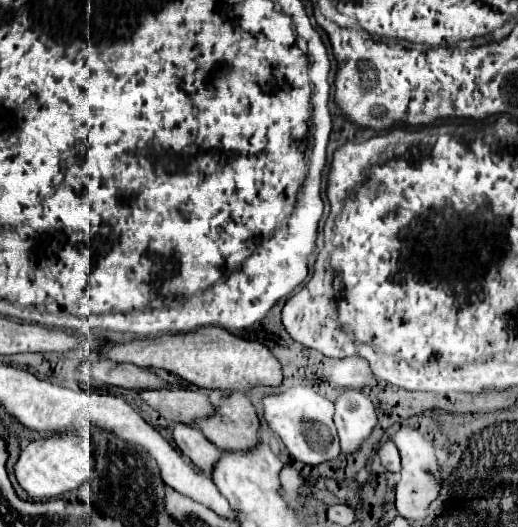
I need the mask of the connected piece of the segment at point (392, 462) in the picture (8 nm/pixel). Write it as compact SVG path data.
M388 441L388 443L382 447L380 459L382 459L382 465L384 465L388 471L392 471L392 473L400 471L400 455L398 455L398 449L394 447L392 441Z

